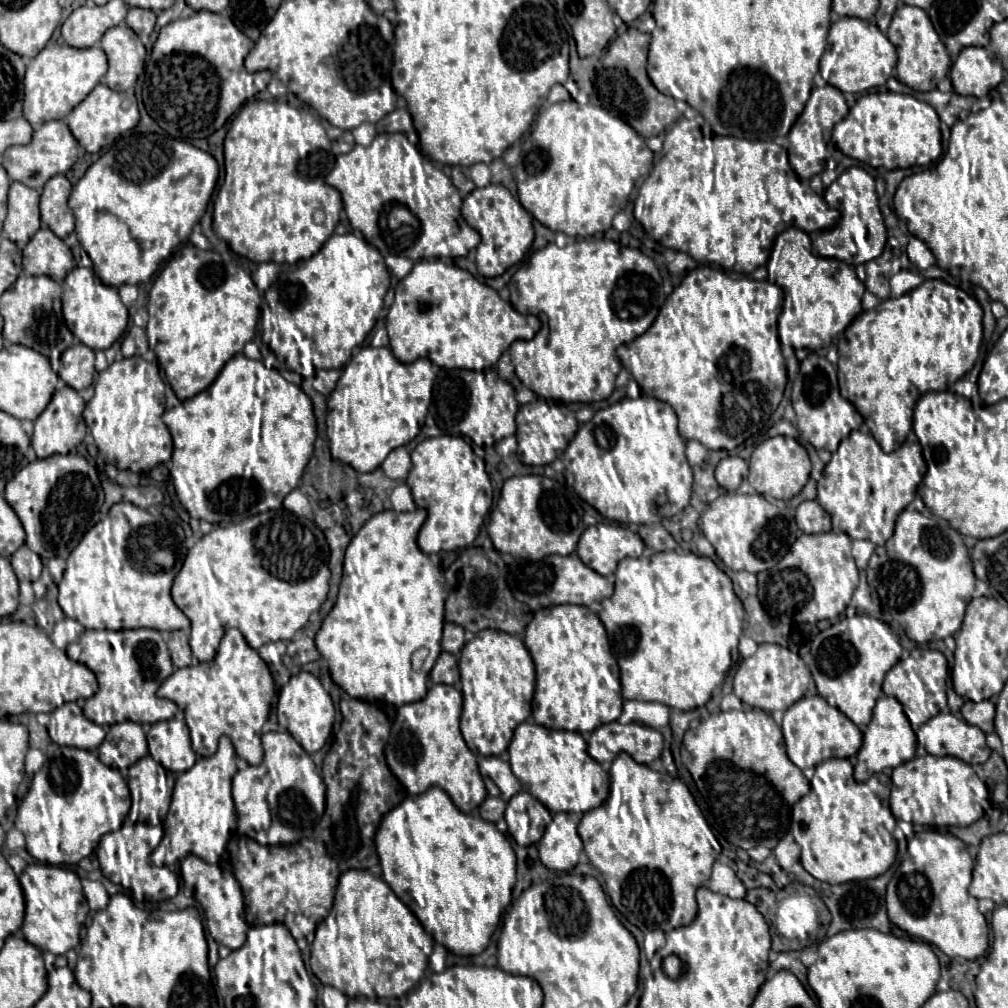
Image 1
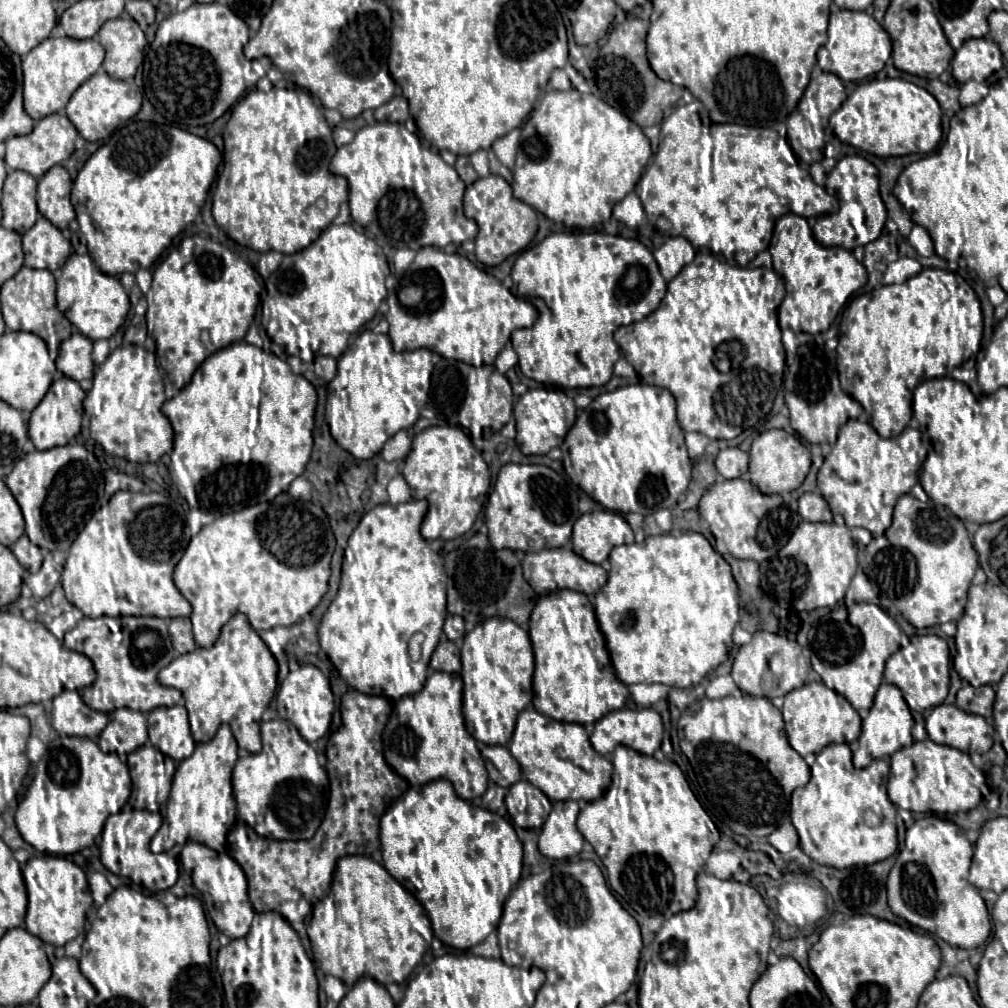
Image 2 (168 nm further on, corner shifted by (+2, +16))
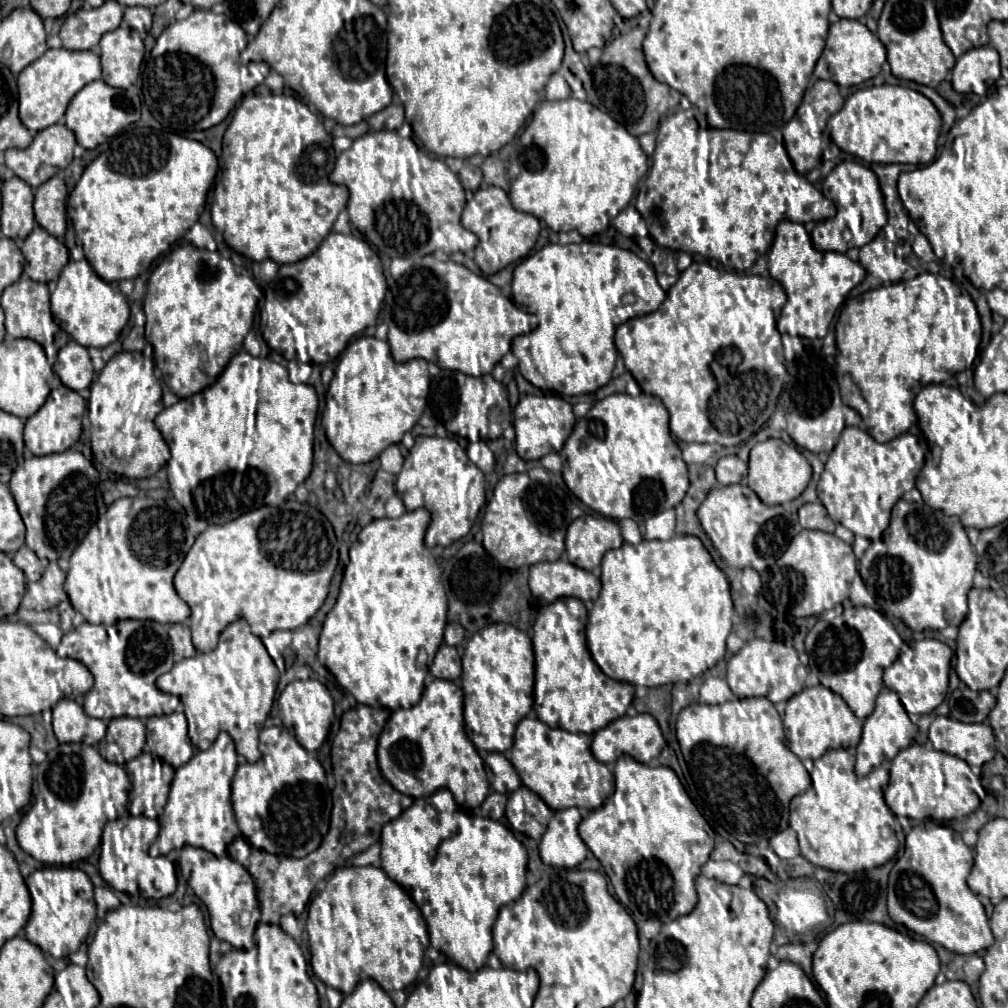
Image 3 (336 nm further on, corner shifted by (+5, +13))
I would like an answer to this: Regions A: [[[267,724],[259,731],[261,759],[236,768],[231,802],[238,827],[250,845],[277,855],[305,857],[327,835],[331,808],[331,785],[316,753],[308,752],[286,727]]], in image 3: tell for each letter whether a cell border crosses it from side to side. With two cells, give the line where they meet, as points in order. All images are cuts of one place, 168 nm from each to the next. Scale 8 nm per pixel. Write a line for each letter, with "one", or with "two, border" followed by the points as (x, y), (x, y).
A: one

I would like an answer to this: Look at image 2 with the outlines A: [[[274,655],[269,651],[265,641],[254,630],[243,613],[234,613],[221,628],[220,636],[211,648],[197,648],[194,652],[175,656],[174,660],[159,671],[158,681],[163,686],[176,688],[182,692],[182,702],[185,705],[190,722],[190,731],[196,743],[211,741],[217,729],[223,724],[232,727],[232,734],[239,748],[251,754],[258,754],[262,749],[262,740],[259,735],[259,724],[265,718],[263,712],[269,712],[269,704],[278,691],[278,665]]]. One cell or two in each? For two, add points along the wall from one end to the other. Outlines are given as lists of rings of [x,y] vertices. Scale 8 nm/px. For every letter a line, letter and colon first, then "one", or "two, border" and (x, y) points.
A: one

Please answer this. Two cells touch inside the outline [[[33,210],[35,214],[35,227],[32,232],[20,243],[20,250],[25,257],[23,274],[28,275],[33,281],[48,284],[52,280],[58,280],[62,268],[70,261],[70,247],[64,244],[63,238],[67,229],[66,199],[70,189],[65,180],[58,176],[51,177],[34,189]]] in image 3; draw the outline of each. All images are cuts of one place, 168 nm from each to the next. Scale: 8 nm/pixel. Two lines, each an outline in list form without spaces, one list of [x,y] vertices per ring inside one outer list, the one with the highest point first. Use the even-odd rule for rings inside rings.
[[[58,176],[51,177],[35,188],[34,192],[35,222],[50,235],[63,240],[67,231],[66,199],[70,192],[65,180]]]
[[[35,224],[32,232],[20,243],[20,250],[25,257],[23,274],[33,281],[48,284],[58,280],[62,268],[70,261],[70,247],[50,235],[40,224]]]

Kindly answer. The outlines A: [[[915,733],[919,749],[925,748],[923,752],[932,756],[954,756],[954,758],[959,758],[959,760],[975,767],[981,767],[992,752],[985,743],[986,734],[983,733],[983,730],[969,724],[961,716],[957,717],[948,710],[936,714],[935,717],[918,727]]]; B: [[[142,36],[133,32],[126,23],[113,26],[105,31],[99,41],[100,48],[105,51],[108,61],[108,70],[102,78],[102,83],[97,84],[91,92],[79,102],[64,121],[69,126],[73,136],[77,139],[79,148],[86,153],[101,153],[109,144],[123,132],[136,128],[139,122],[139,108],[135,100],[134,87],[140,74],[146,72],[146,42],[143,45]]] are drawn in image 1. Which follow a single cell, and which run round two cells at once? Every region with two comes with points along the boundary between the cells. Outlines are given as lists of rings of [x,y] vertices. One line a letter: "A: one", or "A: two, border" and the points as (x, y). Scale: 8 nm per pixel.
A: one
B: two, border (102, 83), (104, 82), (112, 89), (117, 90), (133, 89)

